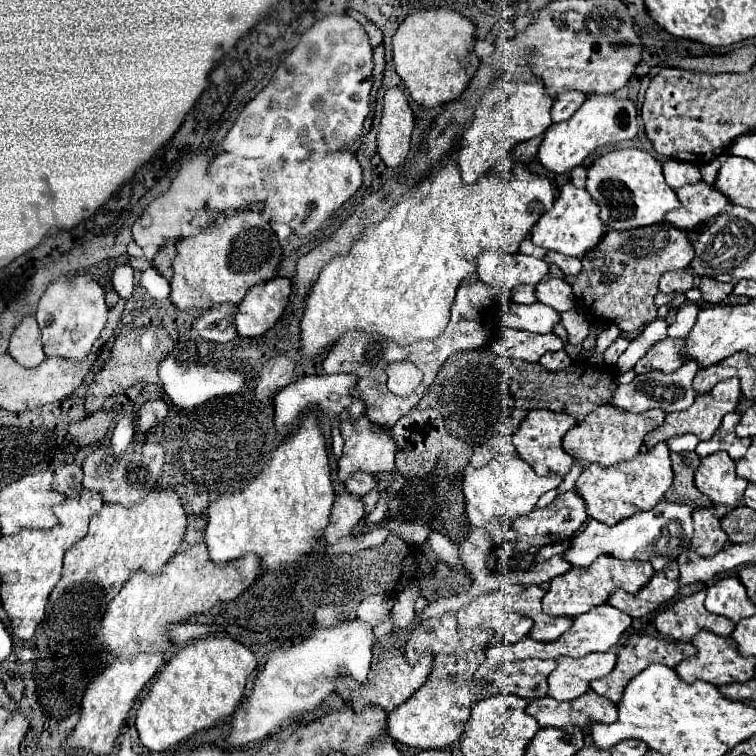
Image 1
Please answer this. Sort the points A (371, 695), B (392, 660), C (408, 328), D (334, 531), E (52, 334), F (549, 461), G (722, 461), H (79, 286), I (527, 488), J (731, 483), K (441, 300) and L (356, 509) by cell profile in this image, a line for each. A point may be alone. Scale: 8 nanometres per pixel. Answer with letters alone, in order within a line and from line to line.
A B
C K
D L
E H
F
G J
I

